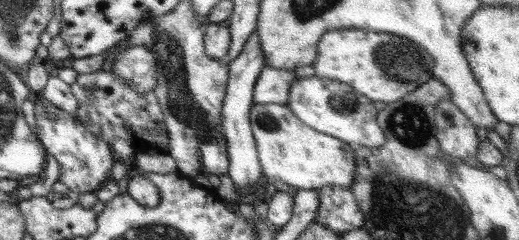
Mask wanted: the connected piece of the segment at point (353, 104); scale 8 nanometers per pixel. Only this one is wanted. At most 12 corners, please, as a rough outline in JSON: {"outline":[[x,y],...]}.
{"outline":[[315,75],[290,86],[305,125],[349,144],[382,147],[373,101]]}

